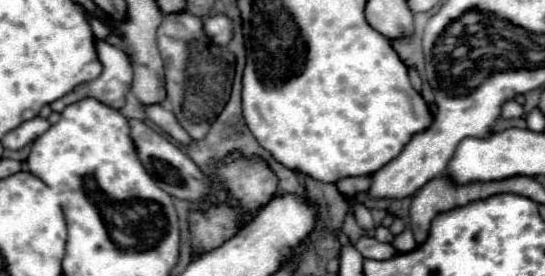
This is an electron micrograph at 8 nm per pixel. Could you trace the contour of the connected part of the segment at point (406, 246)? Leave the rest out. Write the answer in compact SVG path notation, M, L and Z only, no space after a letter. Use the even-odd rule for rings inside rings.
M407 226L399 236L395 236L393 246L395 246L395 250L399 250L399 252L411 252L411 250L417 246L417 244L415 244L415 238L413 238L413 232L411 232L409 226Z

